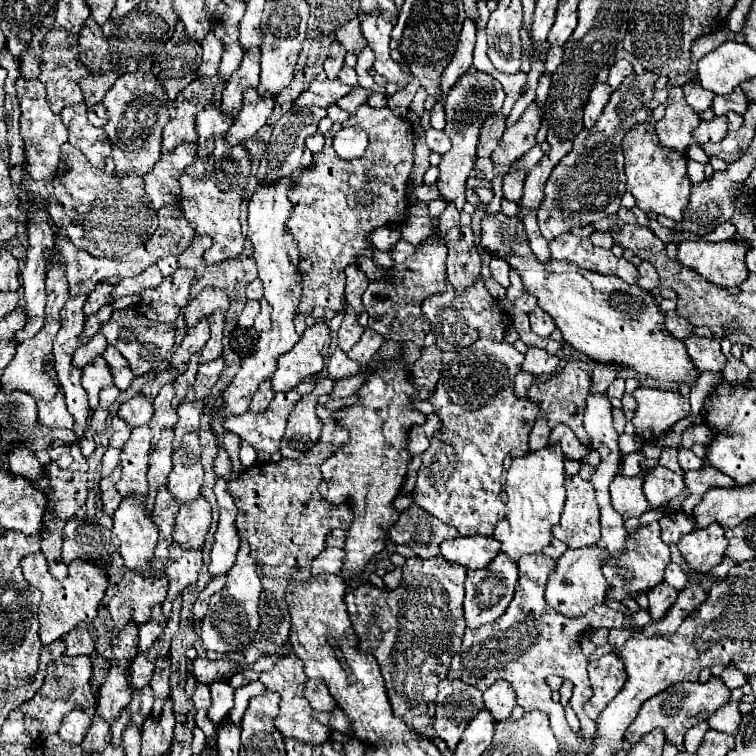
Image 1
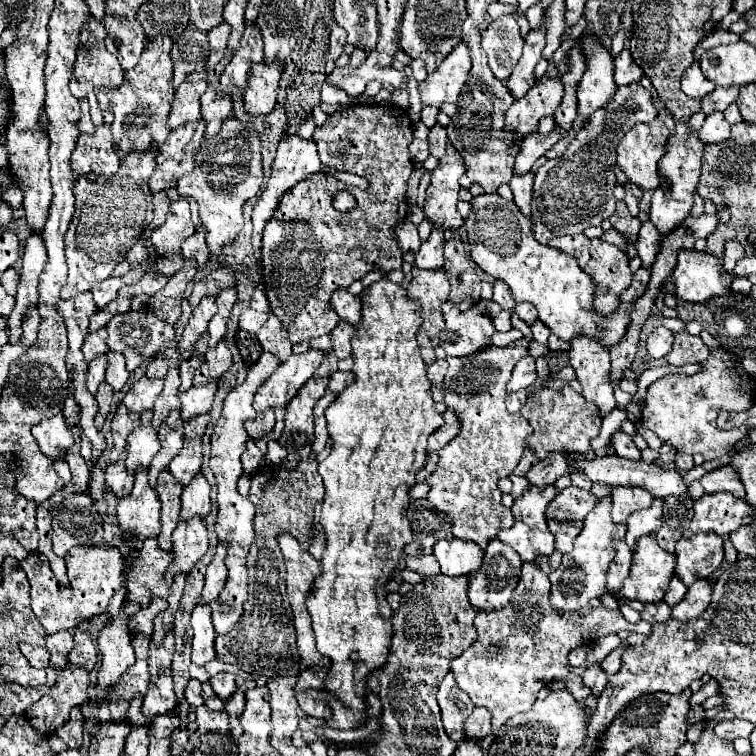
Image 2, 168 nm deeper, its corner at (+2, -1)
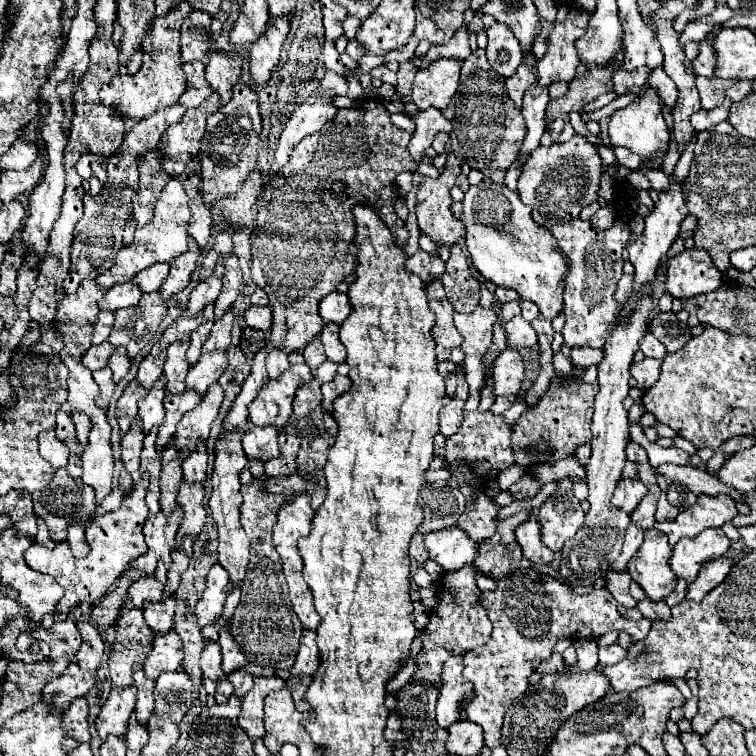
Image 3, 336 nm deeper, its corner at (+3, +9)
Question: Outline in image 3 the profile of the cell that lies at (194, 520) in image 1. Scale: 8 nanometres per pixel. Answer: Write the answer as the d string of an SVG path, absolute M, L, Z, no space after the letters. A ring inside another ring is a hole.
M198 444L194 448L194 452L182 460L182 468L184 468L184 482L186 484L204 482L208 478L208 474L206 474L206 468L208 468L206 444Z

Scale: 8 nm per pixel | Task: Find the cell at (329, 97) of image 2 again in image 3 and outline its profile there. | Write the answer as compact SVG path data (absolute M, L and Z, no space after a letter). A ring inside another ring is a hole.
M326 42L326 46L324 46L324 66L326 66L326 70L336 72L336 74L346 72L346 66L338 60L338 52L336 52L334 44L330 44L330 42Z

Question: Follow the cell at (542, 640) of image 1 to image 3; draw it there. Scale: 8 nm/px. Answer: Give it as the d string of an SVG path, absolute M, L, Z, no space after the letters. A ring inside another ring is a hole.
M526 568L526 570L516 570L512 576L508 576L508 580L500 580L496 584L496 590L490 592L482 592L480 594L480 606L488 612L488 618L492 622L492 636L490 640L480 646L474 648L470 652L464 652L464 678L468 678L474 684L474 698L466 704L466 714L468 720L480 724L484 728L484 742L488 748L494 748L500 744L500 728L502 728L502 718L504 712L508 710L508 706L514 702L514 698L522 696L528 688L528 676L540 666L540 662L544 662L546 658L550 658L550 654L554 652L554 646L560 638L598 638L610 630L624 630L628 632L632 638L642 640L651 629L652 621L642 618L638 622L624 618L618 612L618 604L612 598L612 594L606 588L600 590L592 590L586 596L580 596L576 592L572 592L566 584L562 584L560 580L542 574L534 568Z

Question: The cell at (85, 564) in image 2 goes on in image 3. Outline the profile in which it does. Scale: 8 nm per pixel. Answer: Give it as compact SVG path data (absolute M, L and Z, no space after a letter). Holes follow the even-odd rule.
M140 478L134 484L132 494L122 500L118 512L94 516L92 524L86 528L86 542L90 546L90 552L84 558L74 558L66 542L58 542L54 548L46 548L44 544L34 542L26 550L24 554L26 564L40 574L54 576L54 580L64 588L64 596L56 604L56 614L70 614L82 602L96 604L102 596L110 592L110 588L130 566L130 562L146 552L146 542L142 534L142 526L148 516L148 506L144 504L146 488L148 488L148 480Z

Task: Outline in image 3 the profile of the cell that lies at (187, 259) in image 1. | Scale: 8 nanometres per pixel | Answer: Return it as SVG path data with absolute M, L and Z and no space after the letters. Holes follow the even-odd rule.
M202 194L189 200L189 207L192 210L192 218L190 218L190 226L188 226L188 236L192 236L196 240L196 244L200 248L204 248L208 244L210 228L212 228L210 208L208 208L208 204L202 202Z

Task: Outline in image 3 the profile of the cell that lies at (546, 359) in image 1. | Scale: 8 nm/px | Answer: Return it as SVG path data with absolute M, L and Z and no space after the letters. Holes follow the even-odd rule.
M506 348L496 358L494 366L494 394L516 394L524 380L524 358L518 350Z

